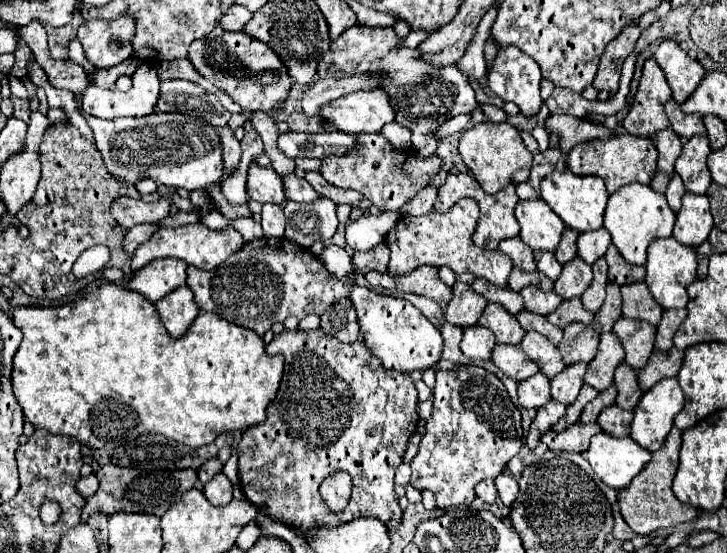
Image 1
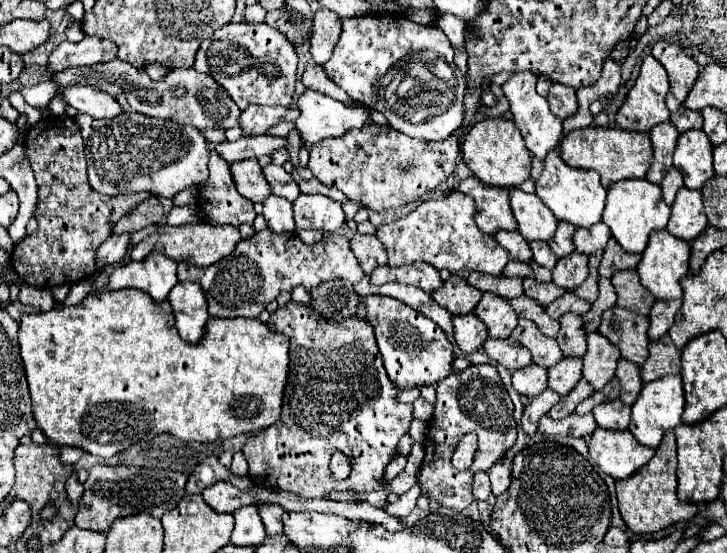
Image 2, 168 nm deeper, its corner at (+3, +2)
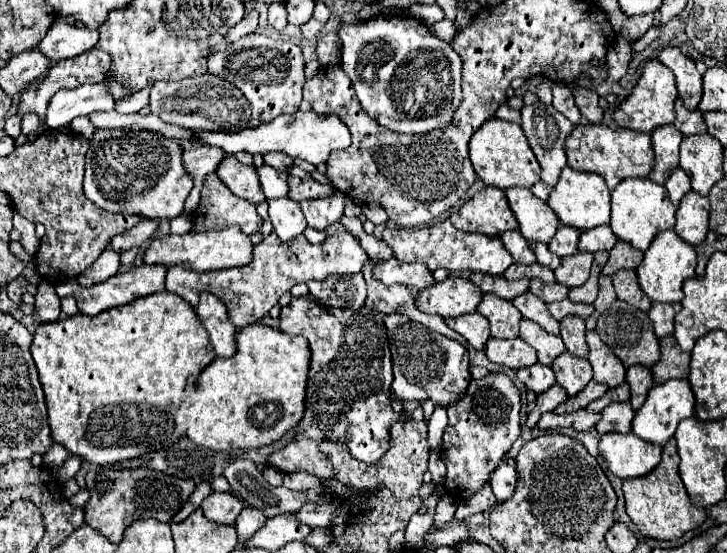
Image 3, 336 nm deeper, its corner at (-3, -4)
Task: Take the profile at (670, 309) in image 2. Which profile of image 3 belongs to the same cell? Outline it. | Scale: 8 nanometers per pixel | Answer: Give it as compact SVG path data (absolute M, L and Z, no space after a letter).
M653 303L649 317L653 321L653 329L659 339L665 335L673 335L675 315L679 311L681 311L681 303Z

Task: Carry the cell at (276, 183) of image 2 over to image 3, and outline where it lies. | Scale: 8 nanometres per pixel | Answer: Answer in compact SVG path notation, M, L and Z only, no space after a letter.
M263 165L261 169L257 169L259 179L261 179L261 187L267 199L277 199L277 197L287 197L289 195L289 183L287 183L287 173L279 171L275 167Z

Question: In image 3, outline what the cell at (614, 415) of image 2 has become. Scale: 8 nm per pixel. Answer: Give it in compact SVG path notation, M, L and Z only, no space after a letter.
M611 403L609 407L605 407L601 411L601 421L597 423L597 431L601 435L605 433L629 433L631 431L631 421L635 417L635 411L631 409L631 405L625 403Z

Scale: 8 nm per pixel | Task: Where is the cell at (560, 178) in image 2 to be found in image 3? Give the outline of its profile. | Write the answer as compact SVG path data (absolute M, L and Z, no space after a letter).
M565 167L559 175L557 185L549 193L547 203L565 225L571 225L579 231L593 229L599 225L609 225L611 191L607 189L605 179L597 173L581 173L581 171L573 171L571 167Z

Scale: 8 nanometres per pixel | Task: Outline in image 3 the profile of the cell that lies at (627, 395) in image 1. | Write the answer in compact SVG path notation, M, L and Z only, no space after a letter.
M629 367L627 369L627 375L625 375L629 387L631 387L631 407L637 411L641 409L649 389L653 387L653 379L651 379L651 369L647 367Z

